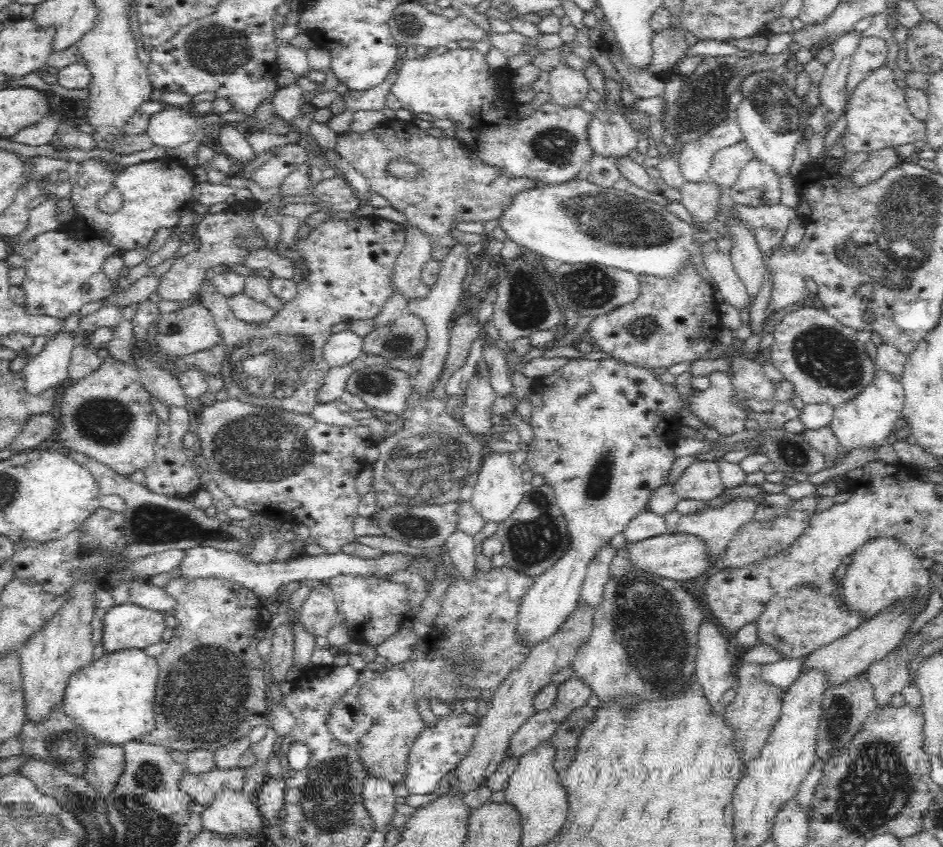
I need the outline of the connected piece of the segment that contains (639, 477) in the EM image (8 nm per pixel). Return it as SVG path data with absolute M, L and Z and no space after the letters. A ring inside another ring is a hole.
M578 358L574 360L568 359L568 362L566 362L560 370L552 372L550 376L544 376L534 380L534 390L531 398L532 414L530 418L530 425L534 437L526 449L526 463L535 475L543 476L545 483L552 487L552 490L556 495L556 502L560 509L562 509L562 513L564 513L565 528L568 528L568 531L570 531L570 550L568 550L568 552L566 552L566 554L564 554L564 556L562 556L562 558L560 558L554 566L551 566L550 569L546 570L544 574L535 577L535 581L532 583L532 586L521 598L515 633L517 636L516 639L519 640L519 644L529 650L535 648L538 644L542 644L542 642L546 642L548 638L552 638L552 636L554 636L554 634L562 628L563 622L568 620L568 616L572 616L577 612L582 584L584 584L584 578L586 578L586 572L588 570L588 566L590 566L590 562L596 558L596 554L599 554L600 550L602 550L604 546L608 546L608 544L610 544L610 540L612 540L616 534L623 532L624 528L628 526L630 521L638 517L638 514L644 514L646 510L649 510L648 500L650 500L650 496L652 496L652 494L654 494L660 486L664 486L668 483L668 477L671 474L670 469L672 469L676 456L674 452L668 448L666 440L662 440L662 422L668 422L670 418L674 418L674 414L678 415L680 411L688 408L691 413L695 414L703 422L708 424L708 426L716 429L722 435L736 434L737 432L740 432L740 430L745 429L744 426L746 426L747 414L744 410L740 410L738 406L734 406L734 404L732 404L732 382L730 382L730 378L728 378L728 376L726 376L723 372L712 372L709 375L711 382L709 389L706 391L698 391L698 394L692 394L691 392L686 399L678 393L674 384L662 383L658 378L659 376L654 374L652 370L620 363L612 358L610 358L610 360L588 360L588 358Z

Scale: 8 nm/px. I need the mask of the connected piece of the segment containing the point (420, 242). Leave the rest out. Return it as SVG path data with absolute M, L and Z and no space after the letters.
M410 222L402 225L405 228L405 247L396 260L394 290L416 298L415 288L421 283L422 268L428 260L433 259L432 241L416 225Z

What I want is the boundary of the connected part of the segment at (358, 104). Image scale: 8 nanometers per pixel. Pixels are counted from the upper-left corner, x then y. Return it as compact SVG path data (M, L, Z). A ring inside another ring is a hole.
M392 67L386 80L380 86L374 86L370 90L349 90L340 98L346 103L346 108L352 112L358 110L377 110L384 108L385 96L389 93L391 84L398 78L398 72Z

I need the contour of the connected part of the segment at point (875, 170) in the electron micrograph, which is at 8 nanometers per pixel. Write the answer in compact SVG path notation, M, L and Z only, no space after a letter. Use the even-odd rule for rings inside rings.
M882 148L880 151L870 151L868 160L860 164L854 172L849 175L849 182L854 188L864 188L883 176L884 171L902 162L898 157L896 149Z

